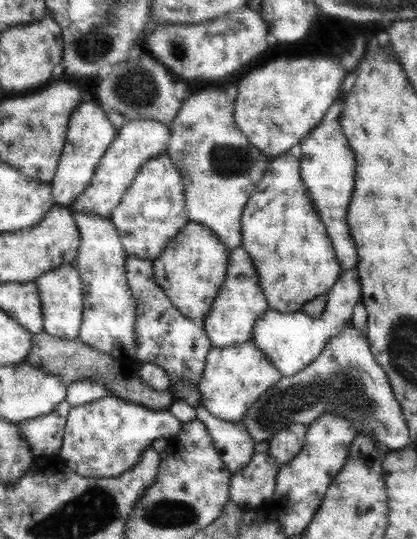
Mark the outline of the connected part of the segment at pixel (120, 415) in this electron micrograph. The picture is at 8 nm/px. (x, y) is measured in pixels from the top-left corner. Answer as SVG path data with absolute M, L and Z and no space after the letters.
M115 395L71 407L59 459L73 474L87 478L114 478L131 469L155 439L177 435L182 423L169 410L154 410Z

